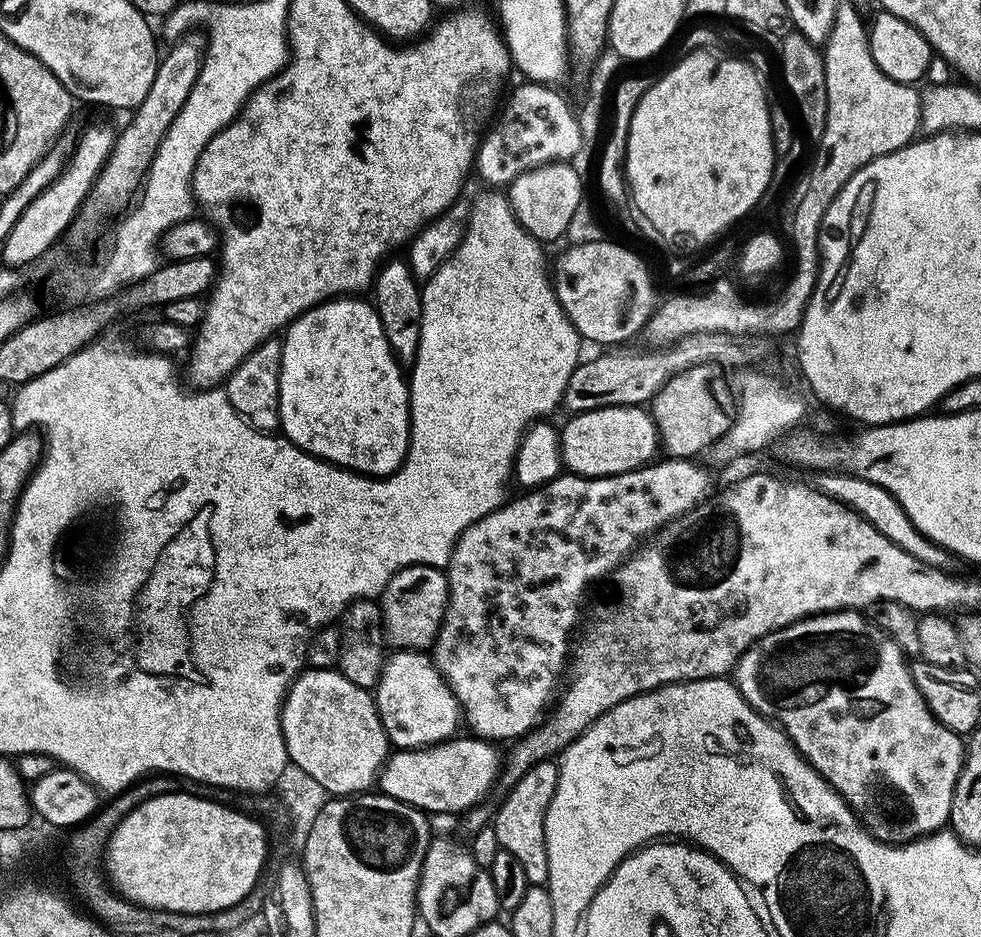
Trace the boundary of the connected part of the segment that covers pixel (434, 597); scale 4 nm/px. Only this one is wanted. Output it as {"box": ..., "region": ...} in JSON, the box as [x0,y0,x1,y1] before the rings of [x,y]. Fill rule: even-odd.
{"box":[378,564,448,650],"region":[[[413,564],[410,568],[403,568],[401,572],[396,572],[390,578],[390,582],[384,587],[384,591],[378,600],[380,610],[384,614],[384,630],[389,641],[396,643],[395,647],[400,650],[424,650],[435,645],[436,635],[440,632],[440,627],[444,625],[444,613],[448,610],[448,578],[441,569],[431,568],[428,564]]]}

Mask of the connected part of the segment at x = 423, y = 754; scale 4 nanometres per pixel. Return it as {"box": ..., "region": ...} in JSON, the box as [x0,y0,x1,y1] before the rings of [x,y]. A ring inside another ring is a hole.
{"box":[378,734,502,814],"region":[[[471,734],[442,740],[427,748],[396,750],[385,760],[378,777],[378,788],[383,795],[398,802],[406,802],[425,814],[432,812],[467,813],[497,783],[502,771],[502,752],[491,740],[482,740]]]}

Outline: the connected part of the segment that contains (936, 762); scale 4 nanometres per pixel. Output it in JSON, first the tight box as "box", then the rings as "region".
{"box":[734,610,964,844],"region":[[[841,610],[797,620],[796,623],[788,624],[777,632],[771,632],[769,636],[763,636],[741,654],[734,669],[734,683],[742,698],[746,698],[746,702],[755,712],[768,717],[788,735],[792,745],[808,761],[809,766],[848,803],[848,807],[856,813],[862,827],[882,844],[906,844],[910,840],[919,840],[922,836],[931,836],[933,832],[941,831],[949,823],[952,791],[960,768],[964,765],[964,740],[932,717],[932,712],[925,706],[916,686],[913,669],[910,664],[908,668],[907,662],[904,661],[904,655],[905,649],[896,637],[889,636],[879,623],[872,621],[871,624],[859,611]]]}

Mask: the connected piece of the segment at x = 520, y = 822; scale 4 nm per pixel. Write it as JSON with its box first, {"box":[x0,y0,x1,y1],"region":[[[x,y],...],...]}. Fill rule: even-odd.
{"box":[494,760,559,886],"region":[[[543,760],[519,780],[511,785],[508,796],[508,809],[495,813],[494,827],[499,847],[505,852],[514,854],[518,862],[522,862],[522,870],[526,870],[526,878],[533,885],[540,886],[548,878],[548,859],[544,849],[544,819],[548,803],[554,798],[554,790],[558,786],[559,767],[552,760]]]}

